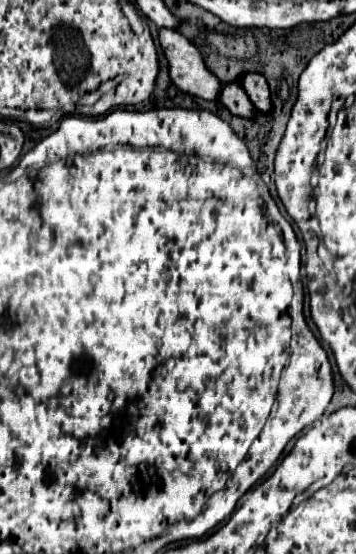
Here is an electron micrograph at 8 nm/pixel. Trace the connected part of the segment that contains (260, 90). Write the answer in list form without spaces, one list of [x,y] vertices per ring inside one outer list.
[[[245,73],[241,77],[241,87],[247,91],[251,103],[259,111],[269,111],[271,109],[271,99],[269,99],[269,85],[261,73]]]

